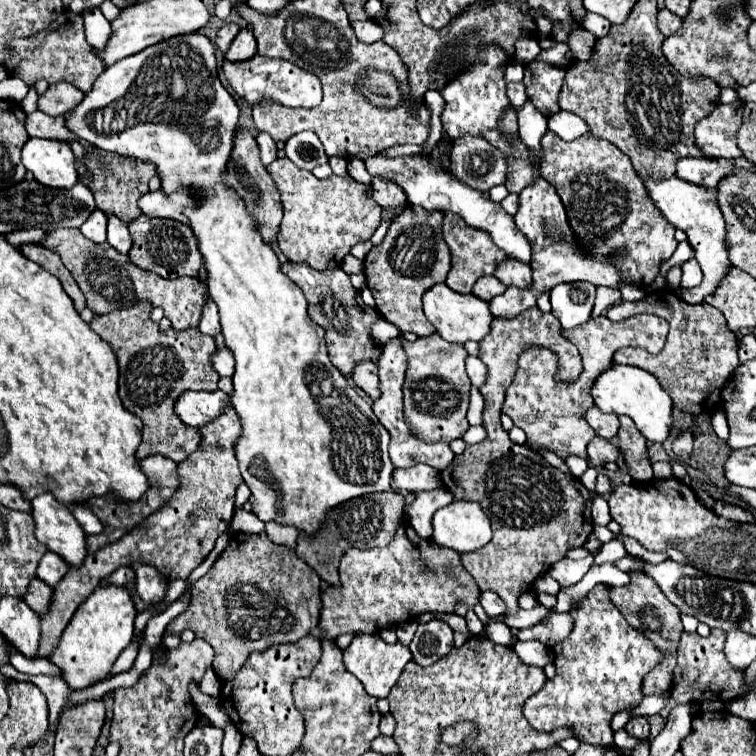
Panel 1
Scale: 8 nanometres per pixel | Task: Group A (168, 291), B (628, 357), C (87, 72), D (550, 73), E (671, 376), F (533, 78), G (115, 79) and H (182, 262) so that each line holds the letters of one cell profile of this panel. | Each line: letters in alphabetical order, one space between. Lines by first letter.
A
B E
C
D F
G
H

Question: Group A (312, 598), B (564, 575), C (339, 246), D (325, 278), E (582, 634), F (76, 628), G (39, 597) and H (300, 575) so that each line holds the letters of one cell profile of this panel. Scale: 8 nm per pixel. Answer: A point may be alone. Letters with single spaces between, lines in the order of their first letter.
A H
B
C
D
E
F
G

